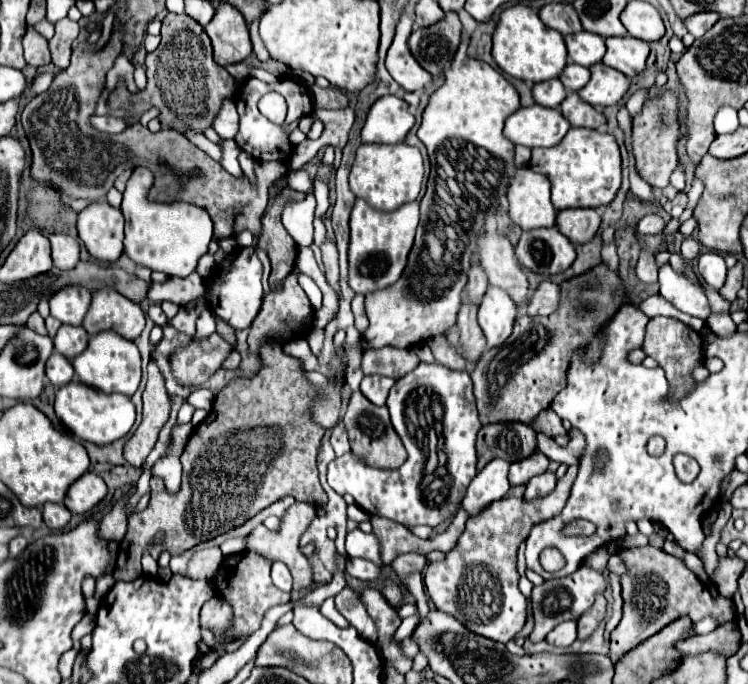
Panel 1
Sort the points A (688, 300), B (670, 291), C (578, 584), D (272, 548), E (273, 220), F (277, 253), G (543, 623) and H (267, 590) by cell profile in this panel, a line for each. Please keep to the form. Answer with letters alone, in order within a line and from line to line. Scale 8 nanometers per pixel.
A B
C G
D
E F
H

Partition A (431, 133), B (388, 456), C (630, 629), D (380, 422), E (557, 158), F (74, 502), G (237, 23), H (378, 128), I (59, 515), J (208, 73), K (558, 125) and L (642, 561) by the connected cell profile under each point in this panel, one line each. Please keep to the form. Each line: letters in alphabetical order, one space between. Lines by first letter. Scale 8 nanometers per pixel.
A
B D
C L
E
F
G
H
I
J
K

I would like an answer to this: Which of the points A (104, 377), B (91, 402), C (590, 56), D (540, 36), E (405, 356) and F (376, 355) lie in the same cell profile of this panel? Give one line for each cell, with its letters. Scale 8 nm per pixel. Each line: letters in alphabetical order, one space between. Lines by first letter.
A
B
C
D
E F

